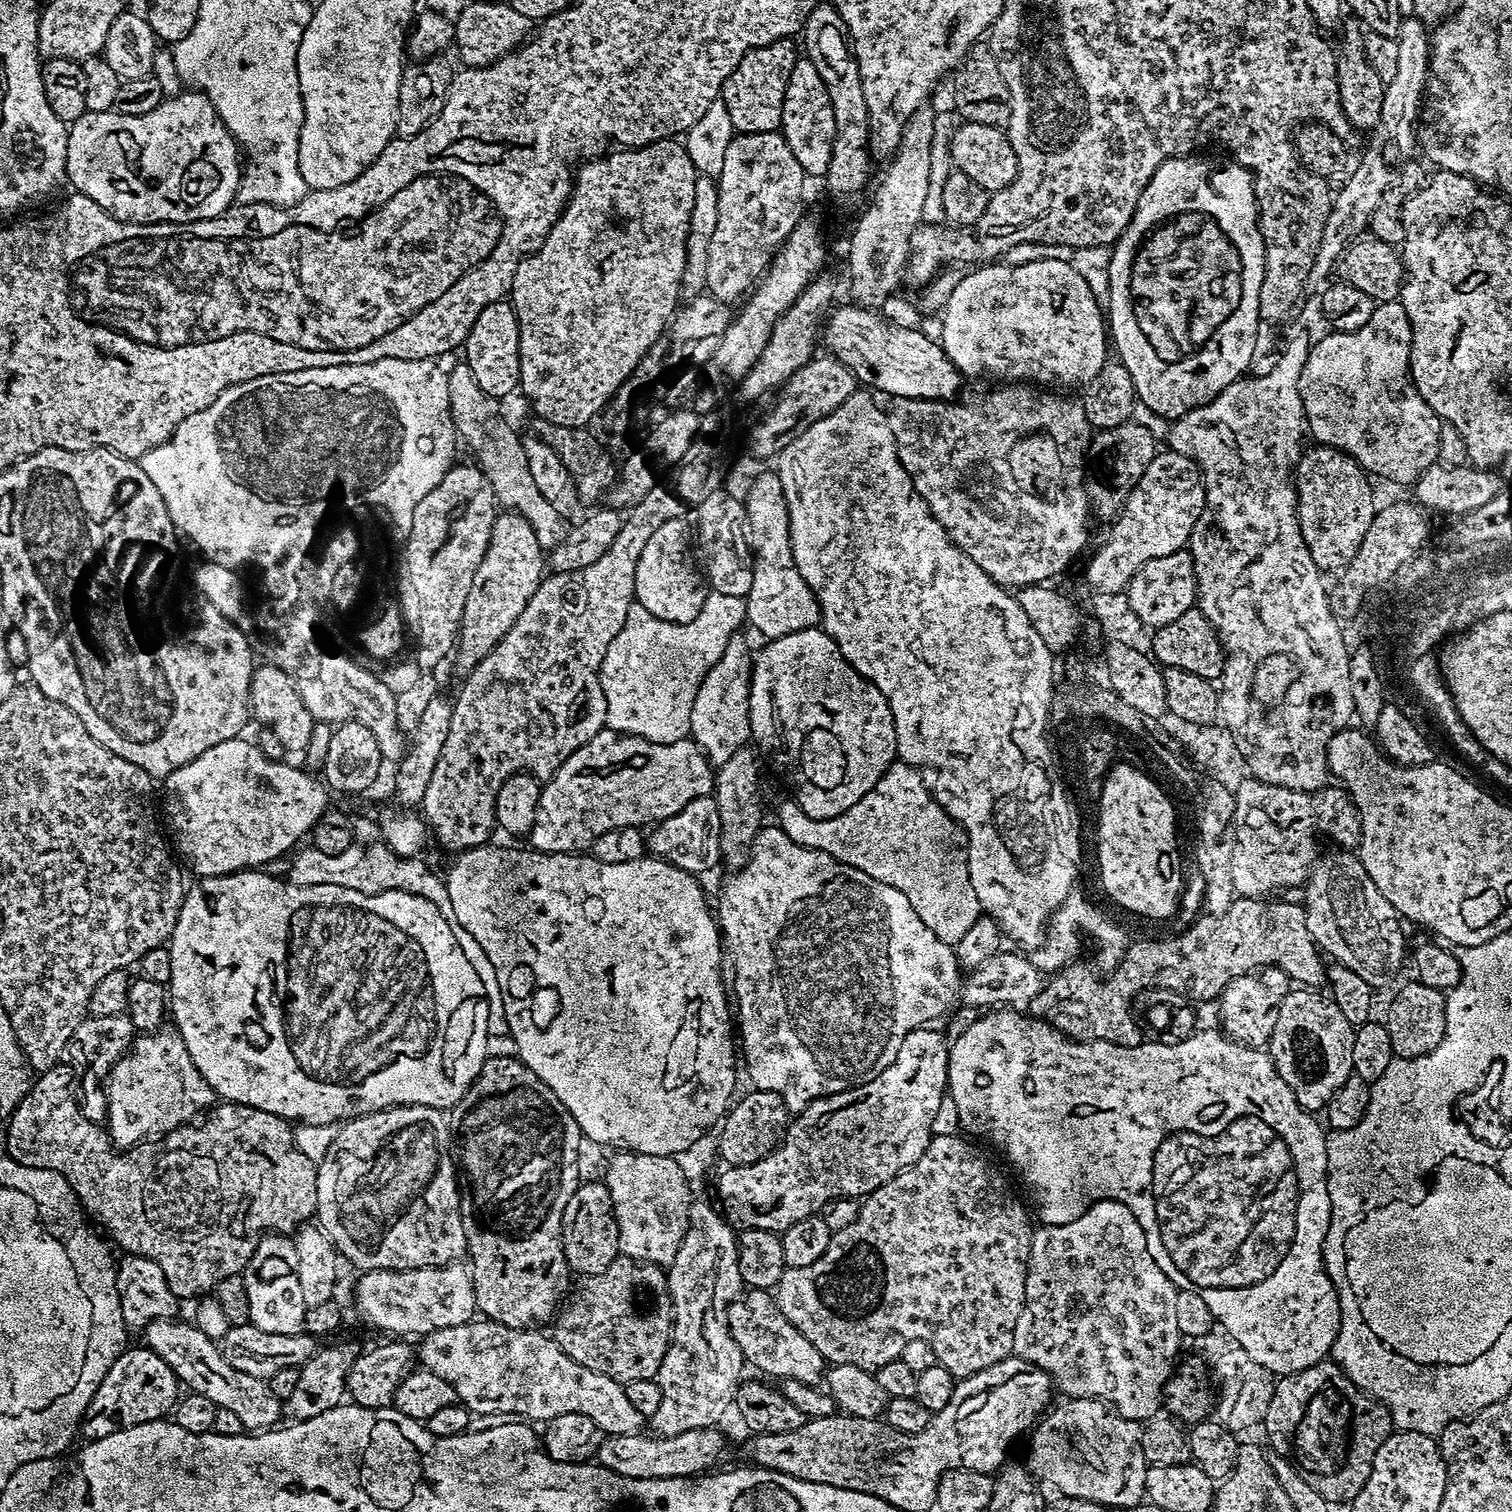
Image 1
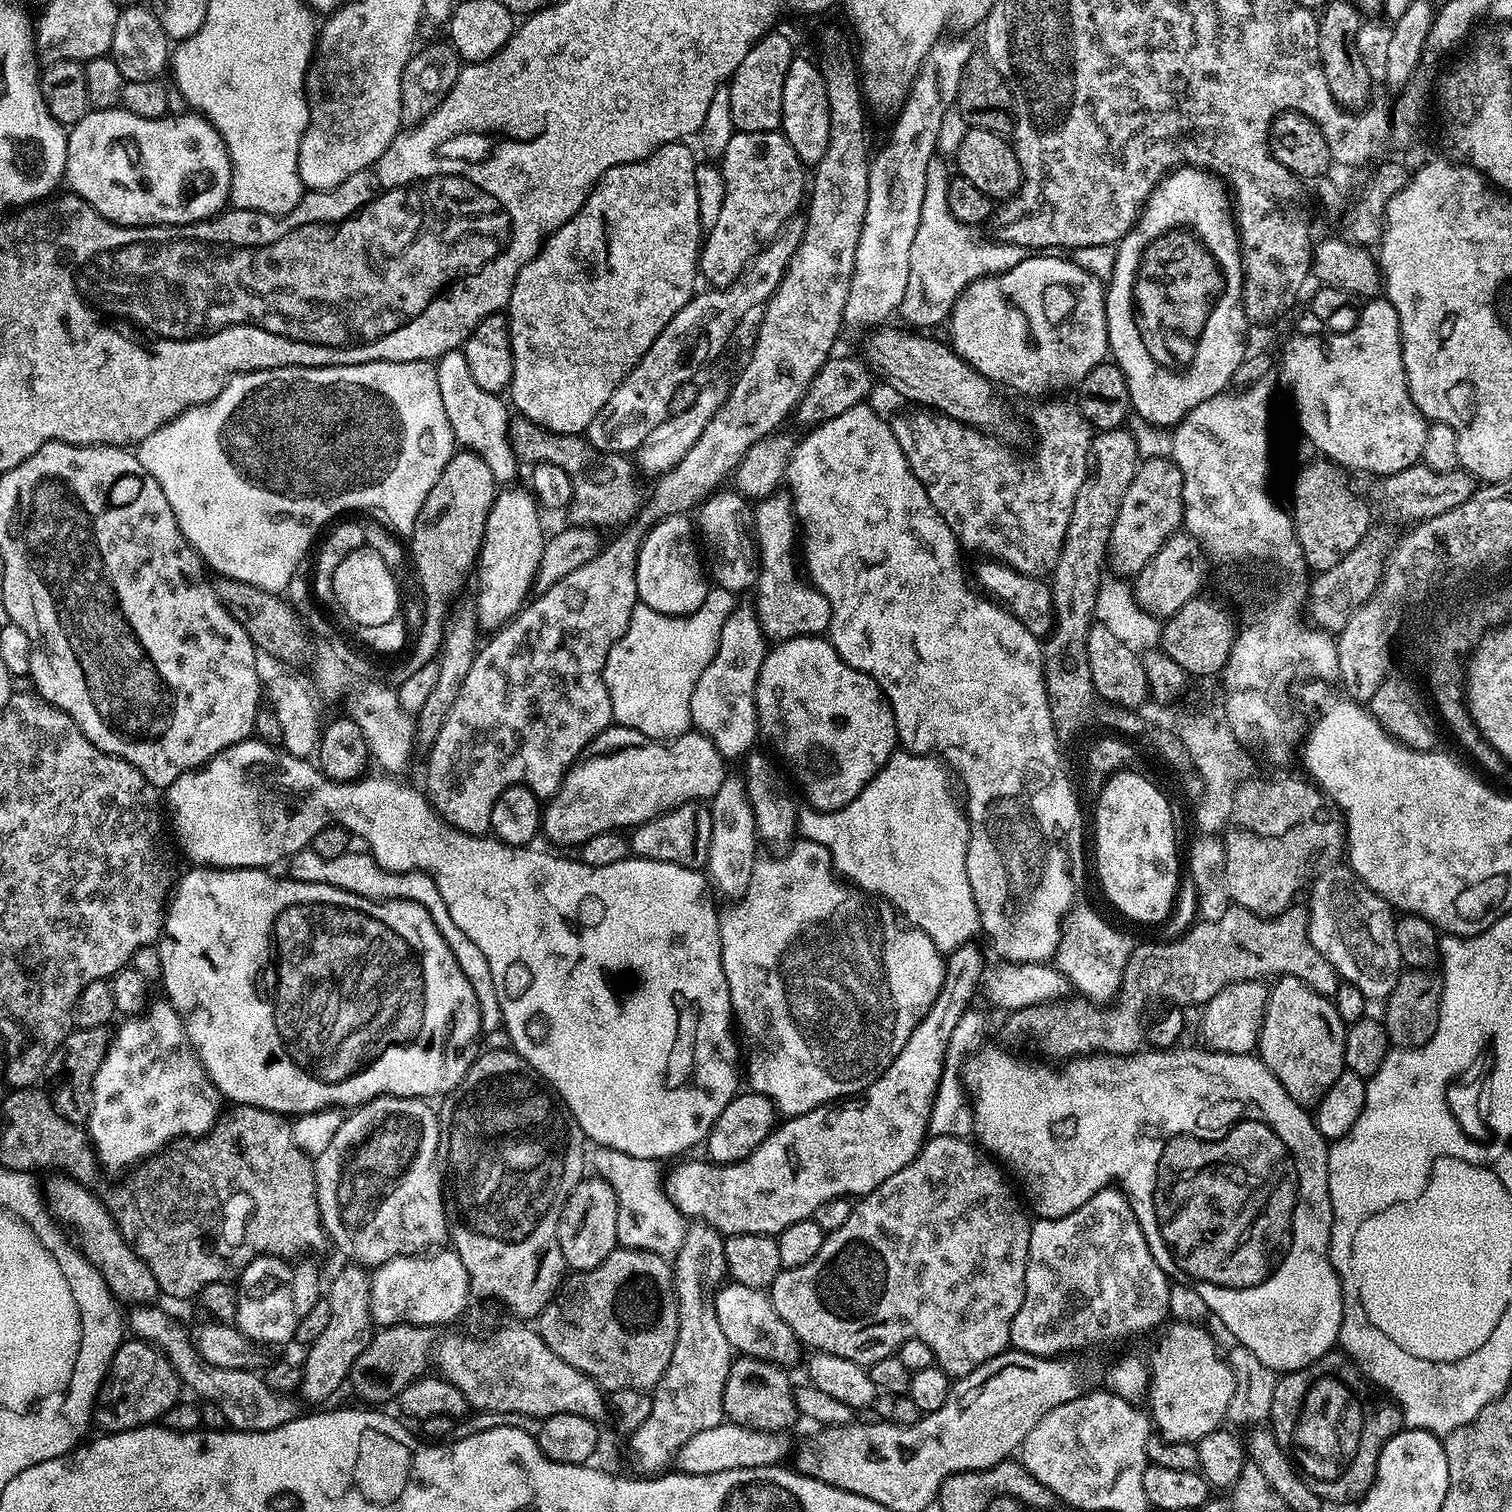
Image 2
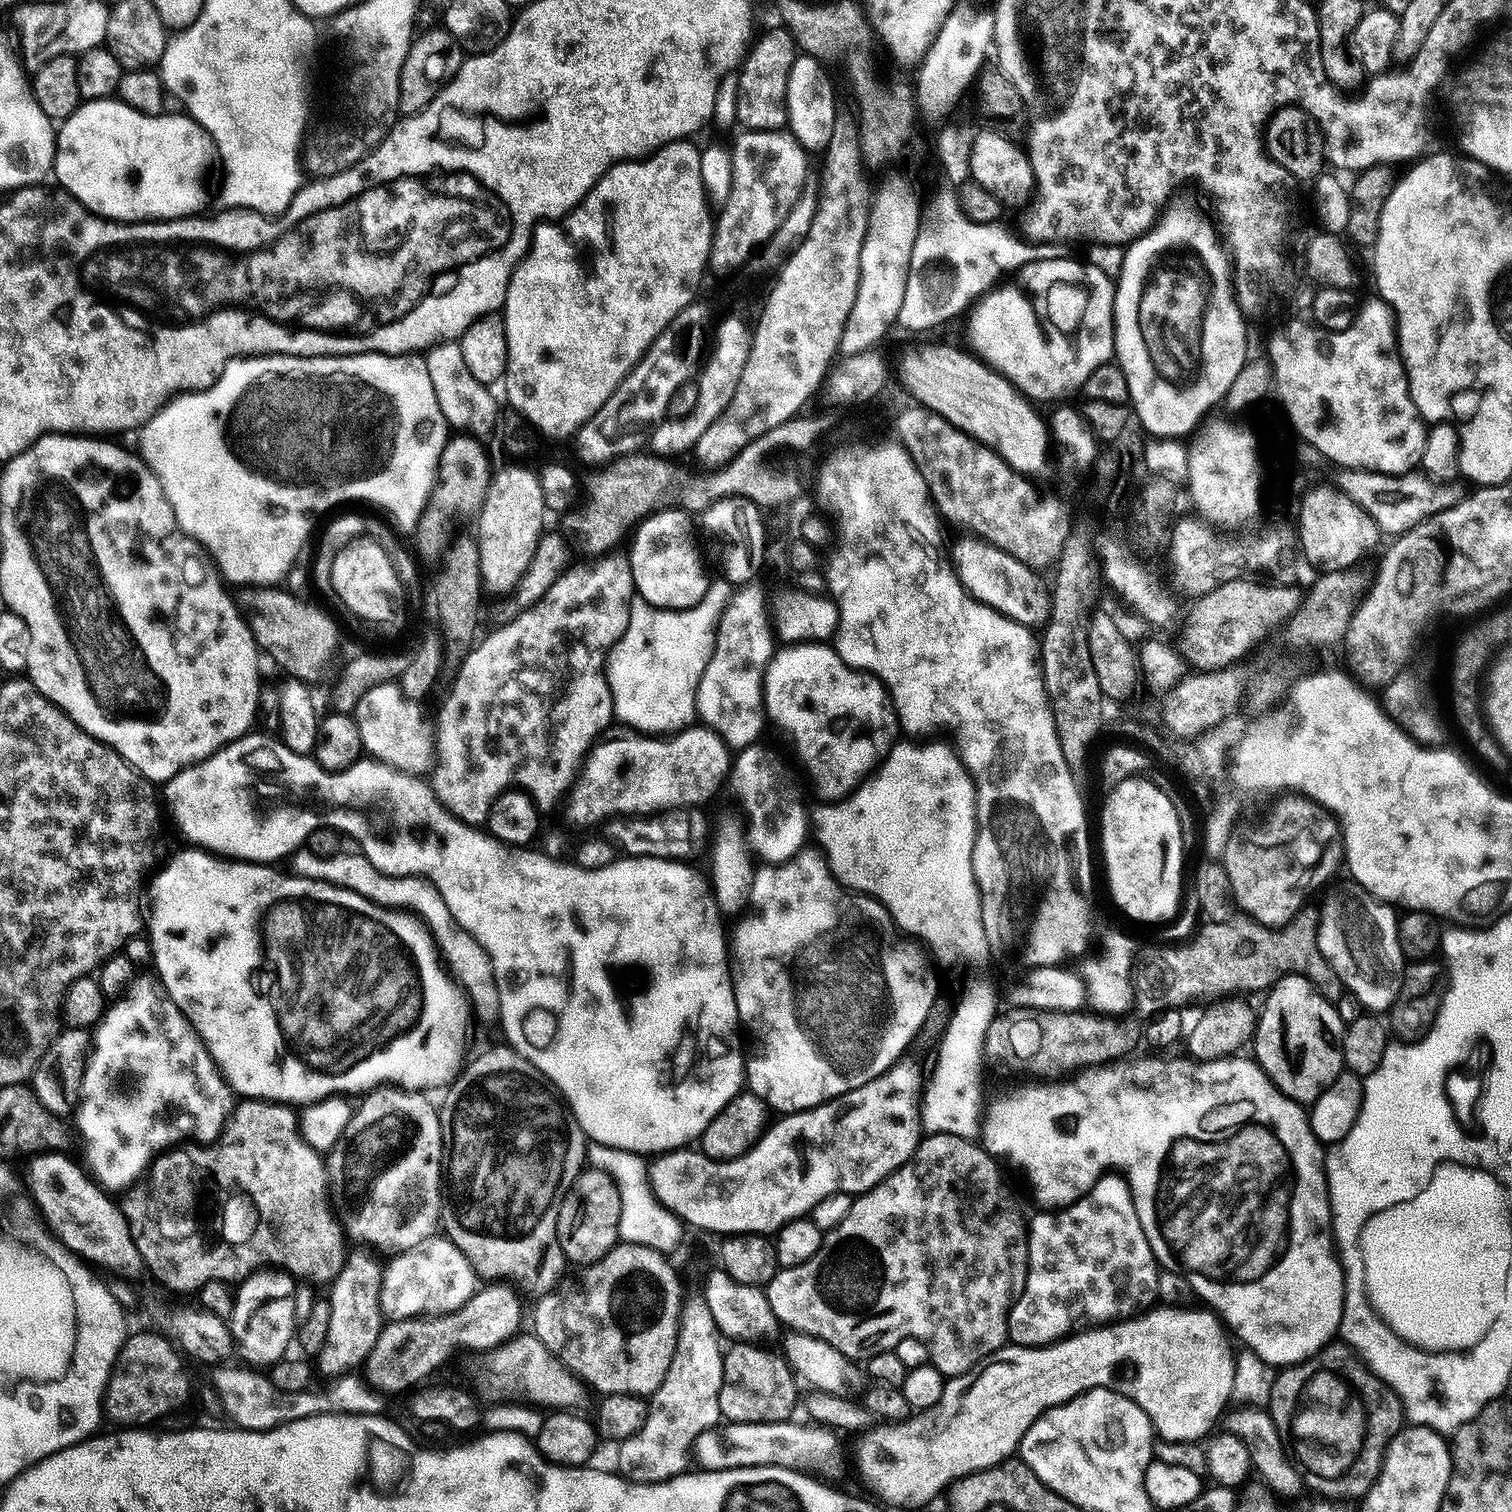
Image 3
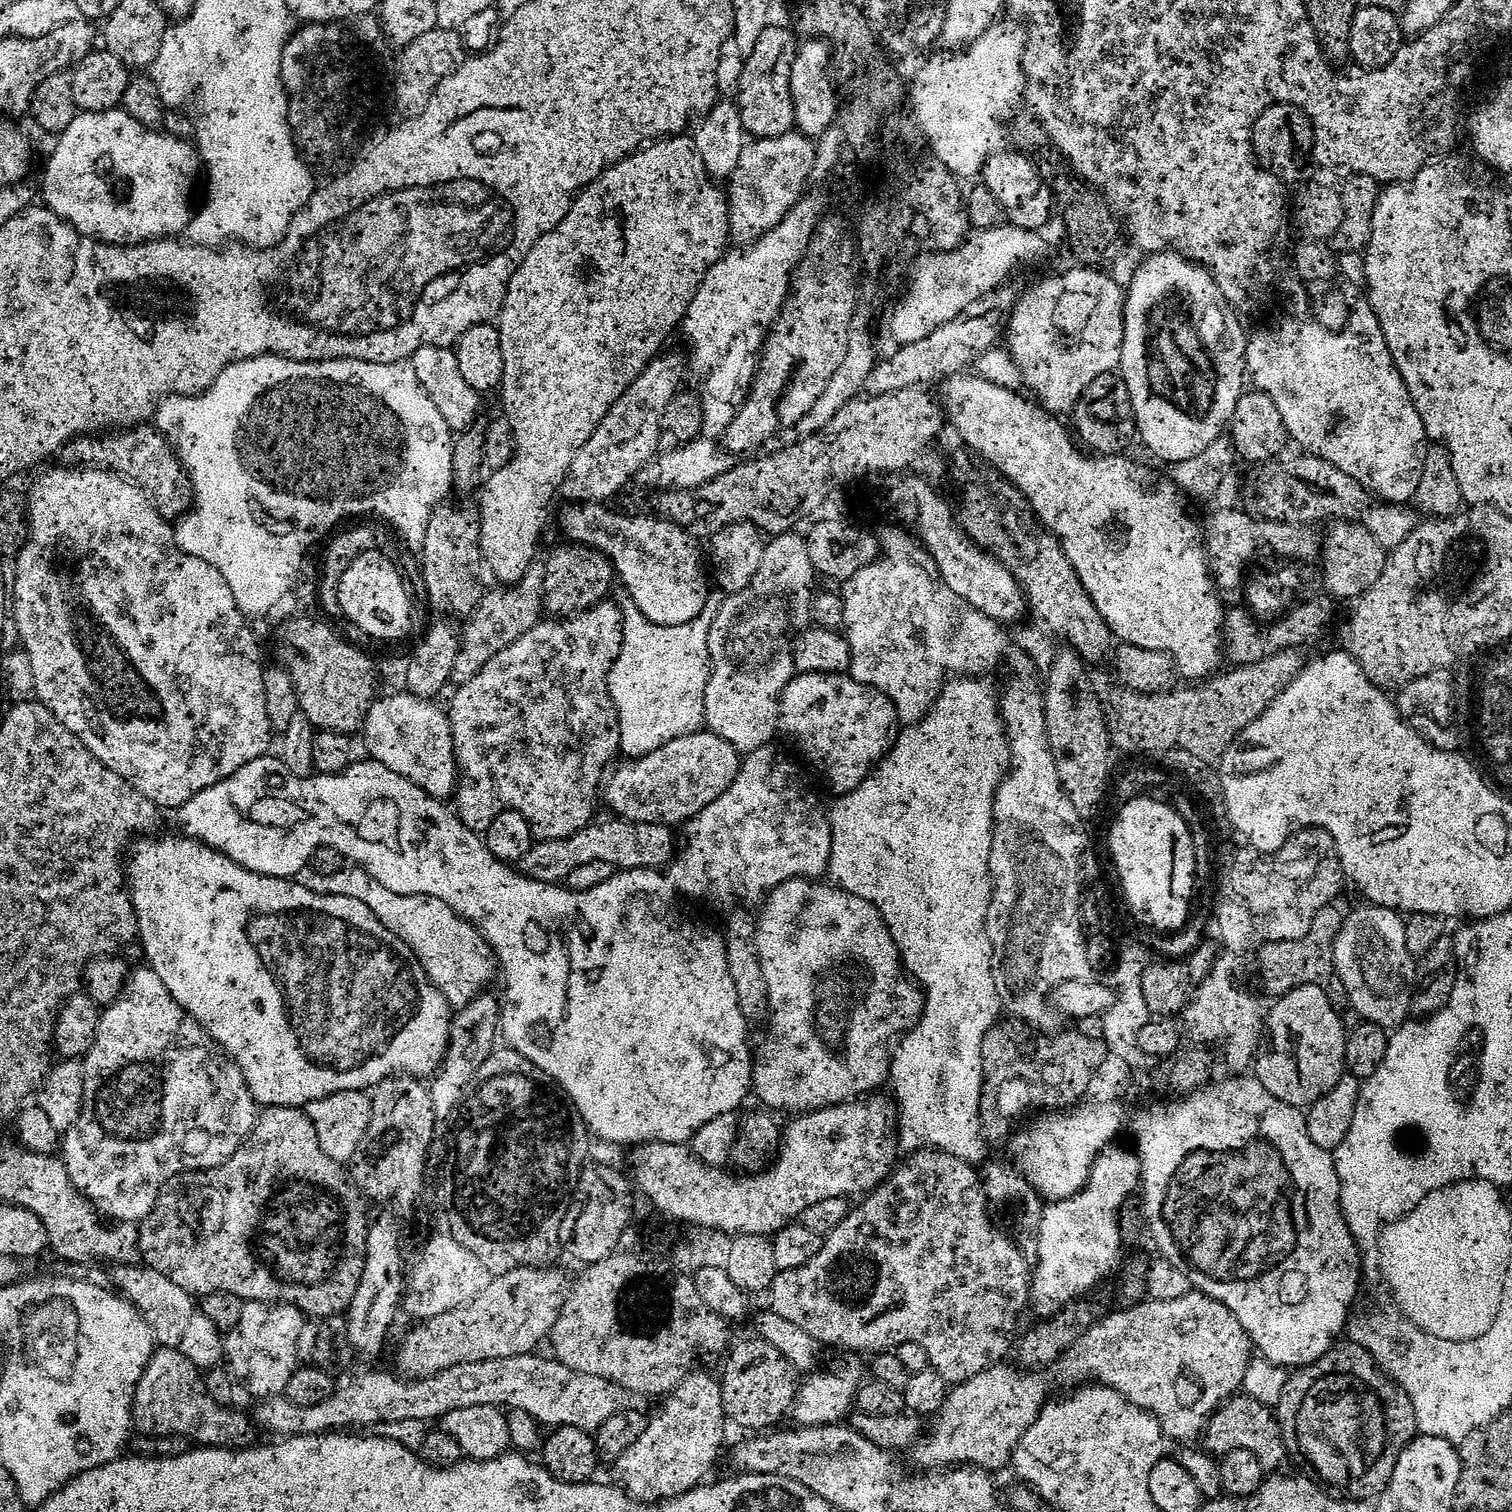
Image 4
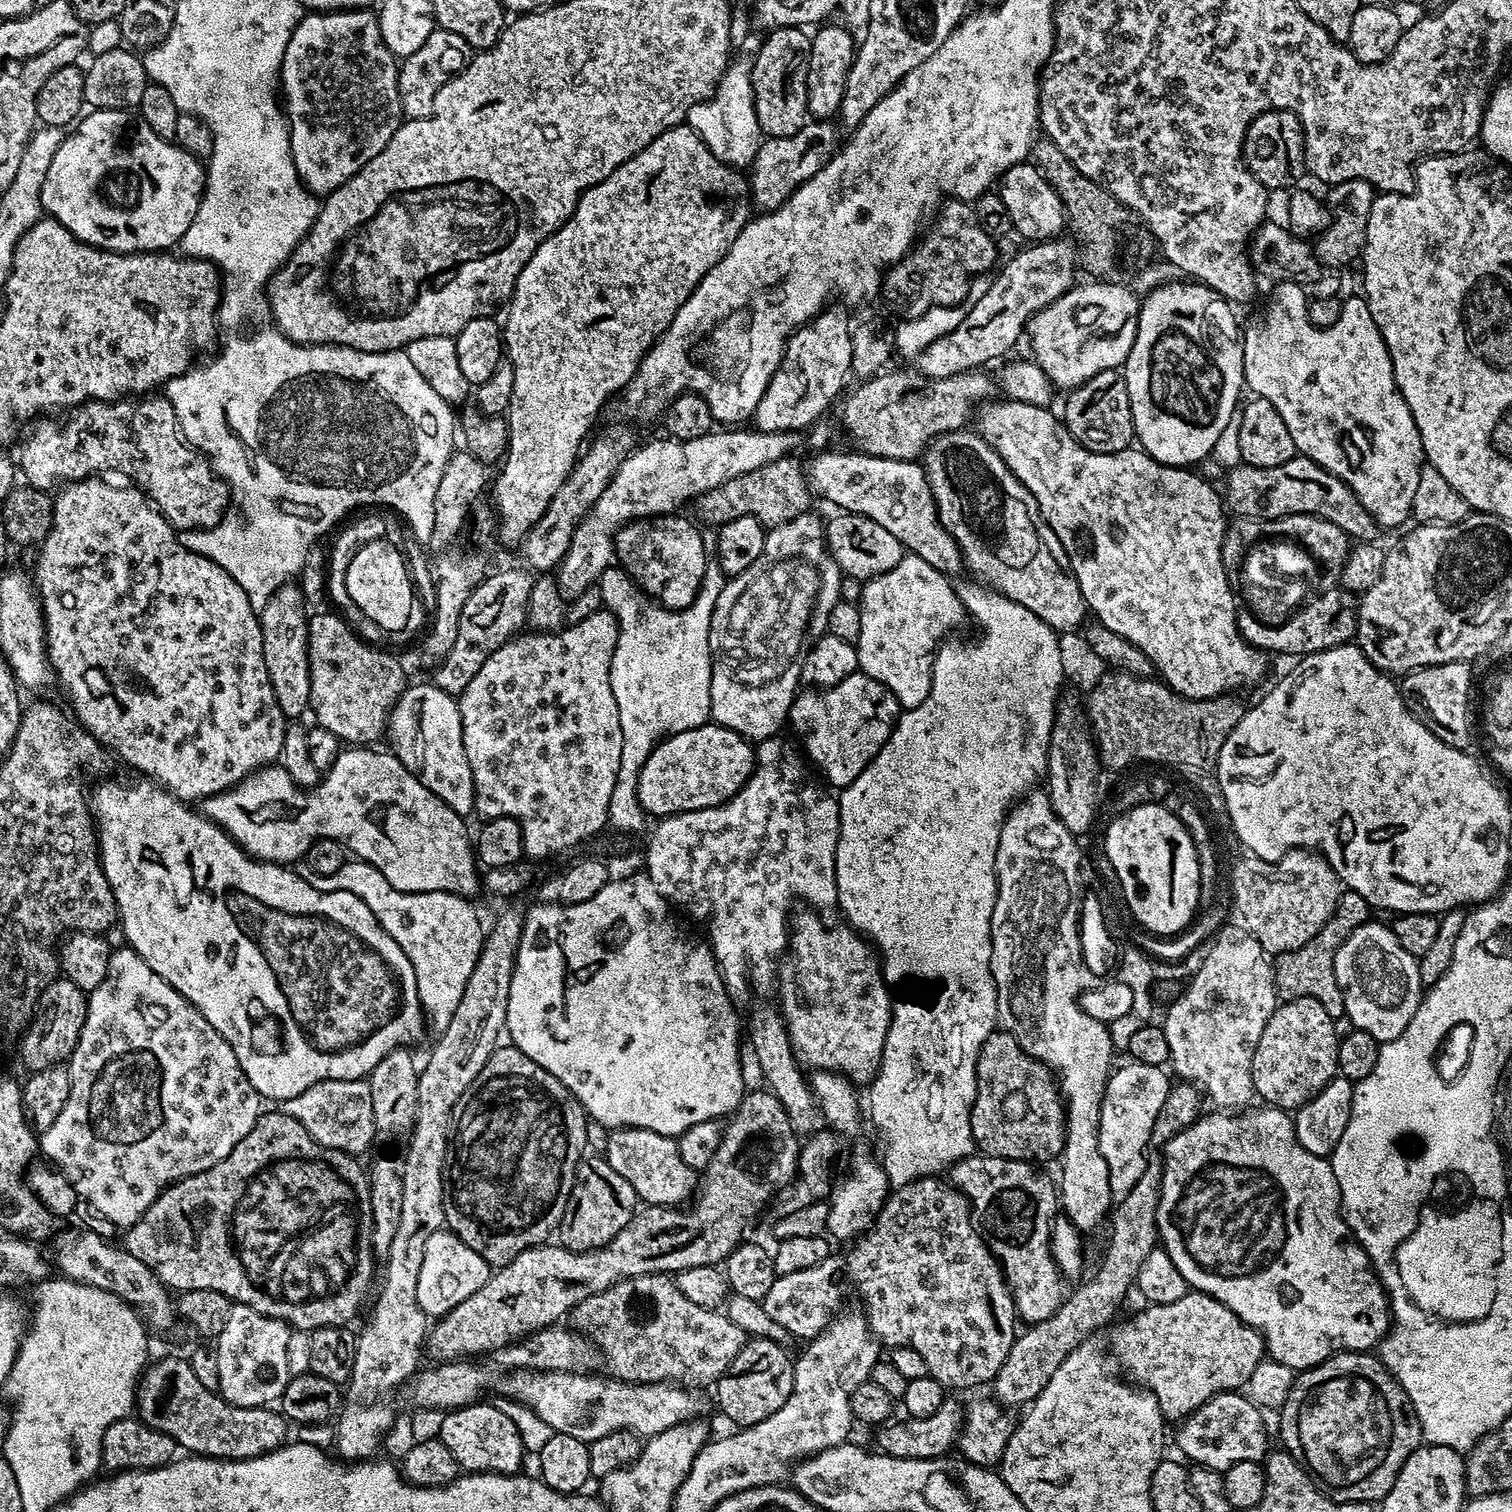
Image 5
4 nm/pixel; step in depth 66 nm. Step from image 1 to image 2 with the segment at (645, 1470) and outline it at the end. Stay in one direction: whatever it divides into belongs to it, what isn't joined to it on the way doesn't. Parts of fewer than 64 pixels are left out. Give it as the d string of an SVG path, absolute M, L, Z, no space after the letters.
M721 1422L710 1430L698 1430L690 1442L680 1447L674 1464L685 1476L718 1474L735 1468L766 1468L779 1465L788 1456L788 1440L784 1432L759 1432L741 1424Z

